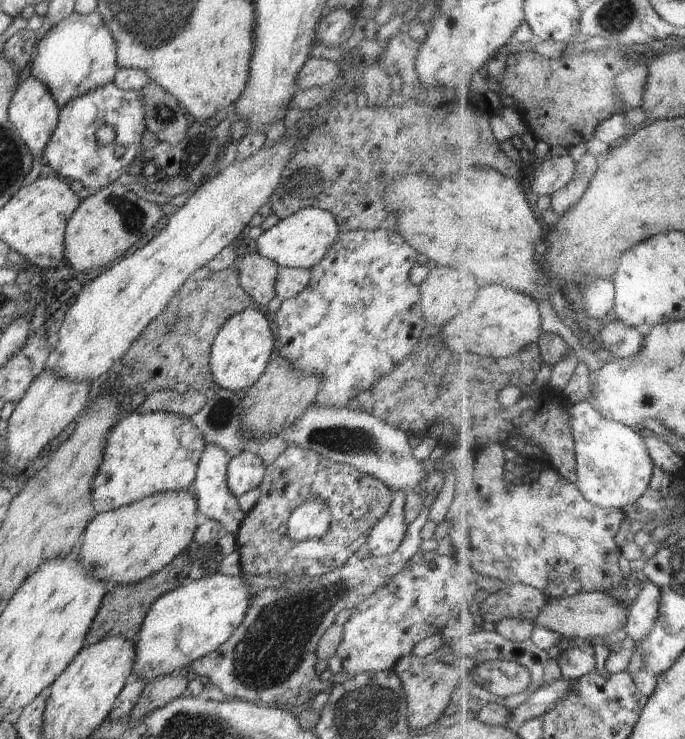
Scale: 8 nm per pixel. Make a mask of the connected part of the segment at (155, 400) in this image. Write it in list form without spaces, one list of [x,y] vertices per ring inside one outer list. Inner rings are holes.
[[[158,389],[152,392],[140,406],[136,409],[137,413],[174,413],[191,418],[196,414],[207,401],[203,392],[189,389],[185,393],[178,393],[176,390]]]

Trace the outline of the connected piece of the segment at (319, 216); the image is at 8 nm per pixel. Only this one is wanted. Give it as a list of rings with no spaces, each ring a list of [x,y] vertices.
[[[316,207],[301,208],[280,219],[272,228],[264,231],[256,241],[260,256],[276,262],[280,267],[311,269],[326,256],[332,244],[338,240],[340,229],[331,211]]]

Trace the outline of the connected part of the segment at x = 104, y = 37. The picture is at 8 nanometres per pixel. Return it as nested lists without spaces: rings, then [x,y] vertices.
[[[97,11],[88,15],[74,12],[48,30],[50,34],[42,34],[42,44],[37,44],[38,52],[34,66],[31,66],[31,76],[48,88],[59,109],[76,96],[84,96],[113,82],[119,68],[116,62],[116,42]]]

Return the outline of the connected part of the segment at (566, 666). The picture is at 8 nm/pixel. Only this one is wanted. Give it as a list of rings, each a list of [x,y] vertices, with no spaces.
[[[586,643],[583,647],[576,646],[566,650],[565,655],[560,659],[563,670],[563,678],[576,682],[583,676],[596,671],[598,660],[596,660],[596,648]]]

